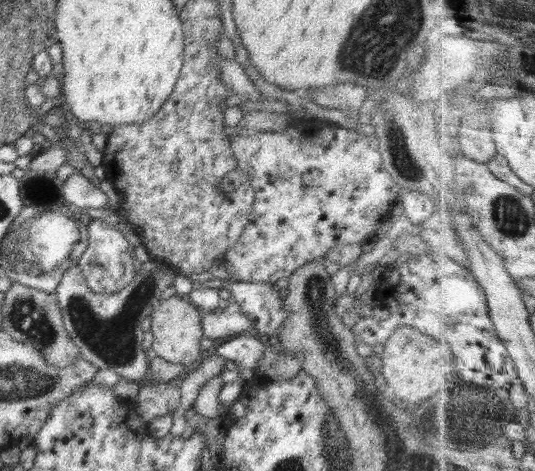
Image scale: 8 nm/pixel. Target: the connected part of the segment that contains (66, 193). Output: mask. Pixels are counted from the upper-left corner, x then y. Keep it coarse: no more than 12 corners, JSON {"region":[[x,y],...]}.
{"region":[[82,174],[57,188],[75,211],[107,208],[107,195]]}

